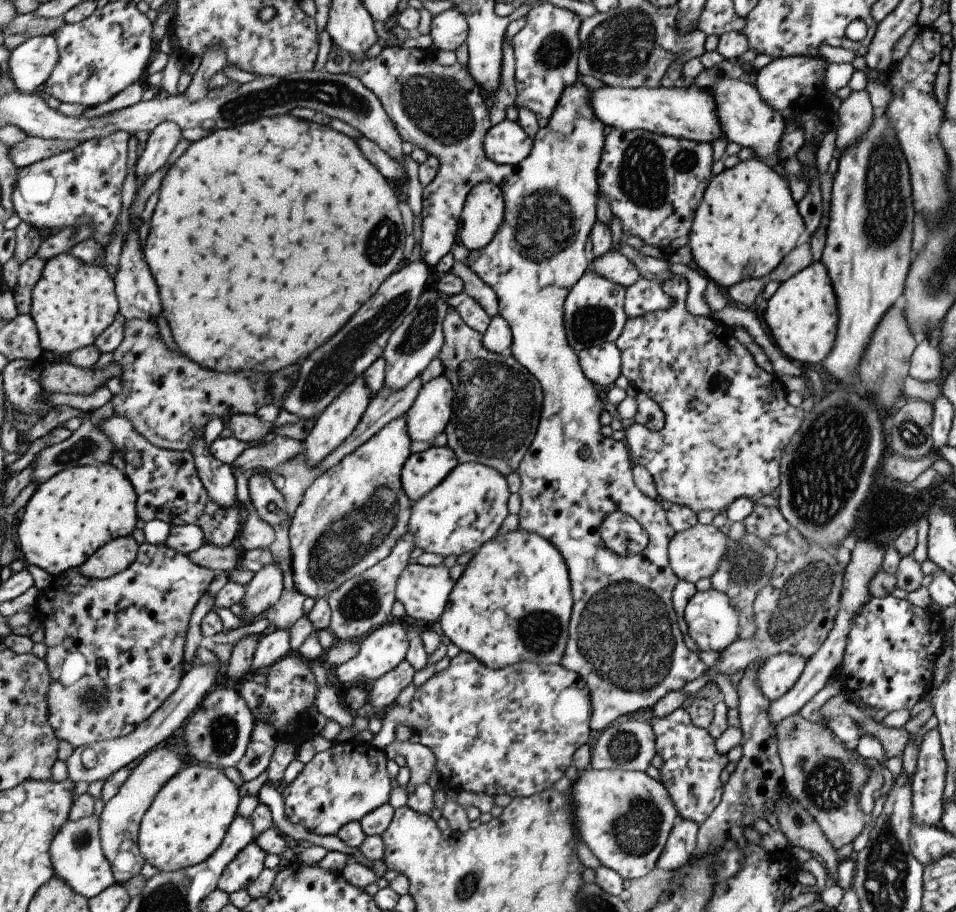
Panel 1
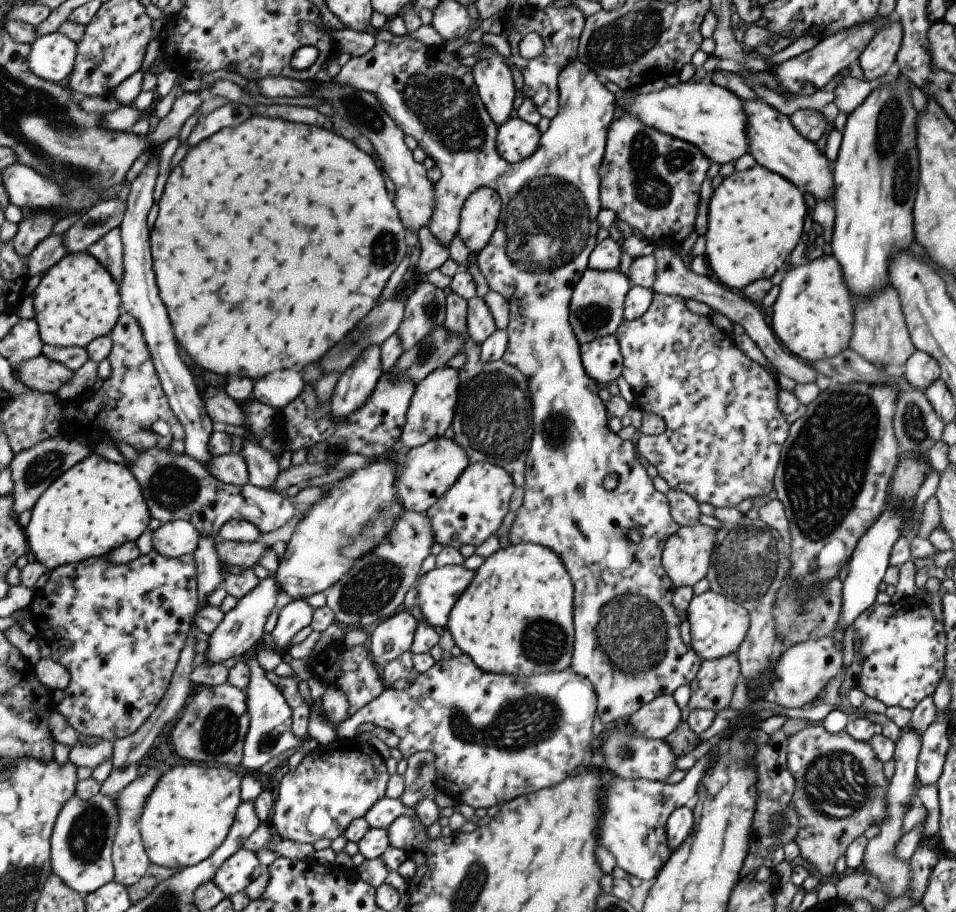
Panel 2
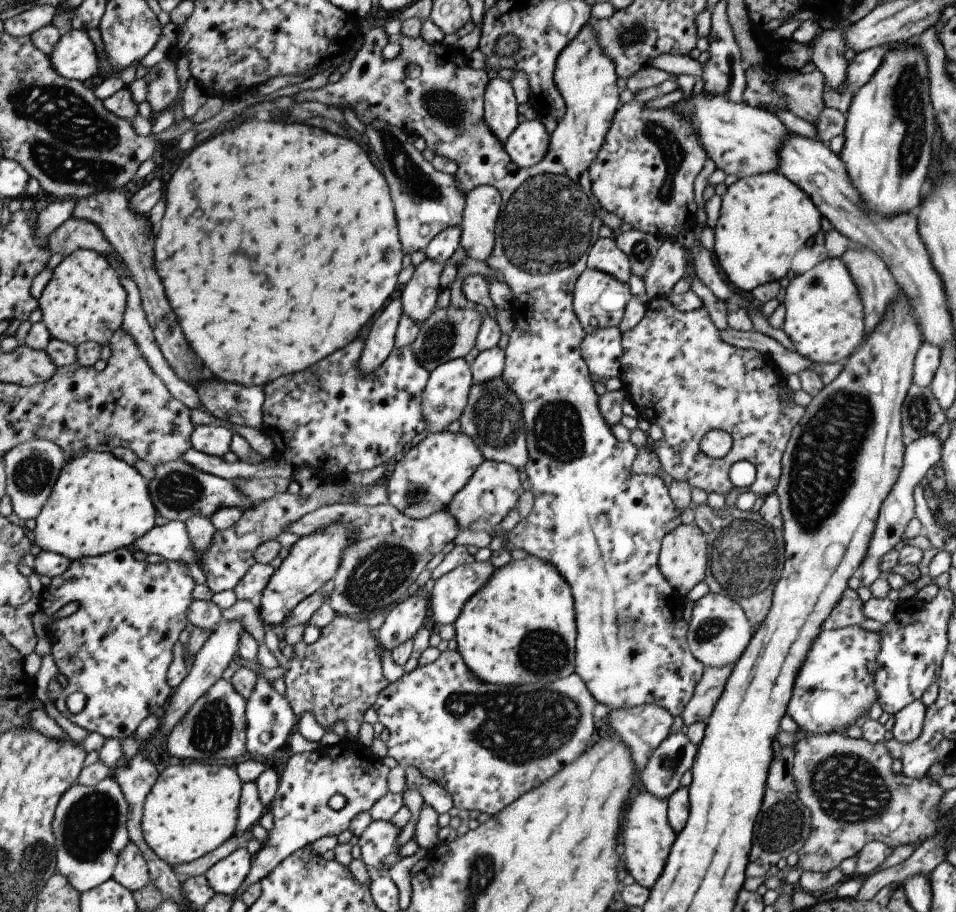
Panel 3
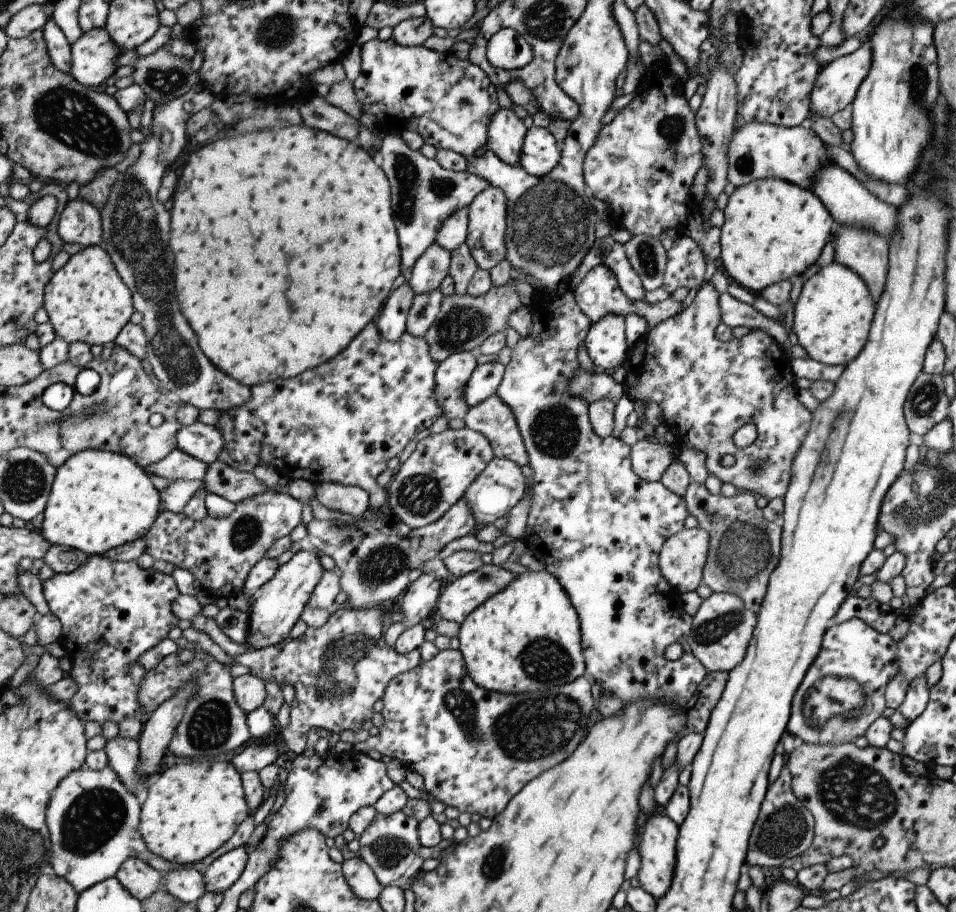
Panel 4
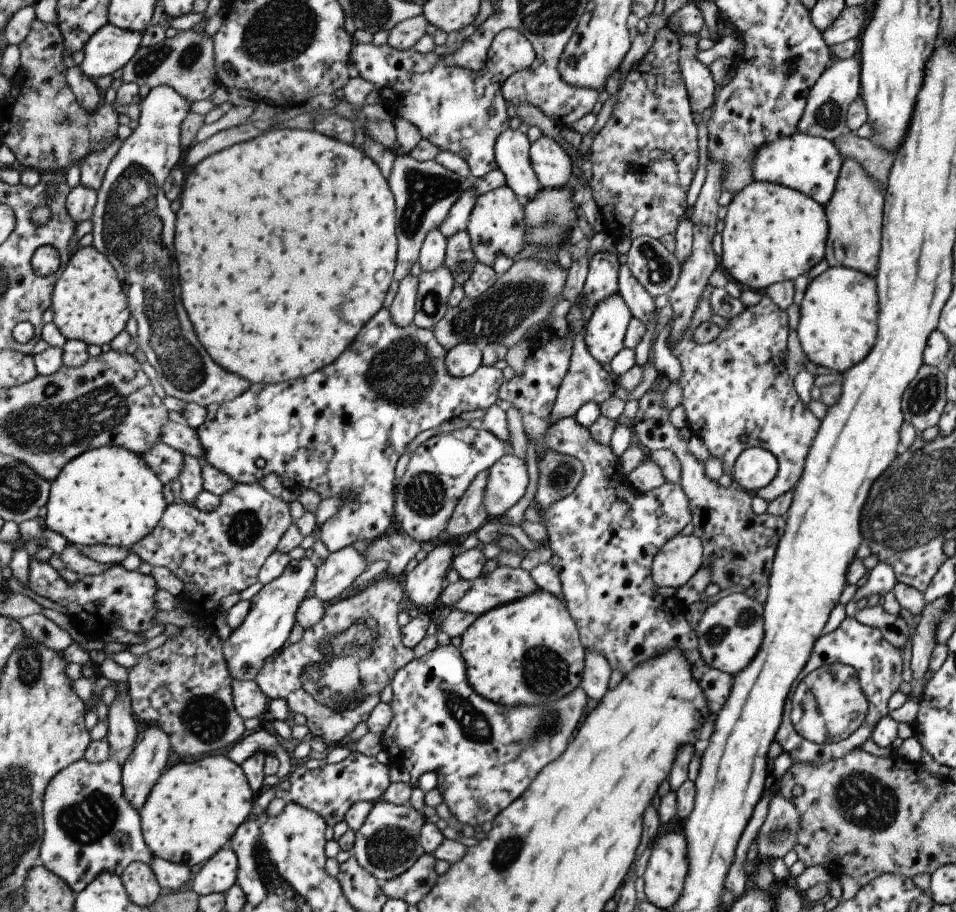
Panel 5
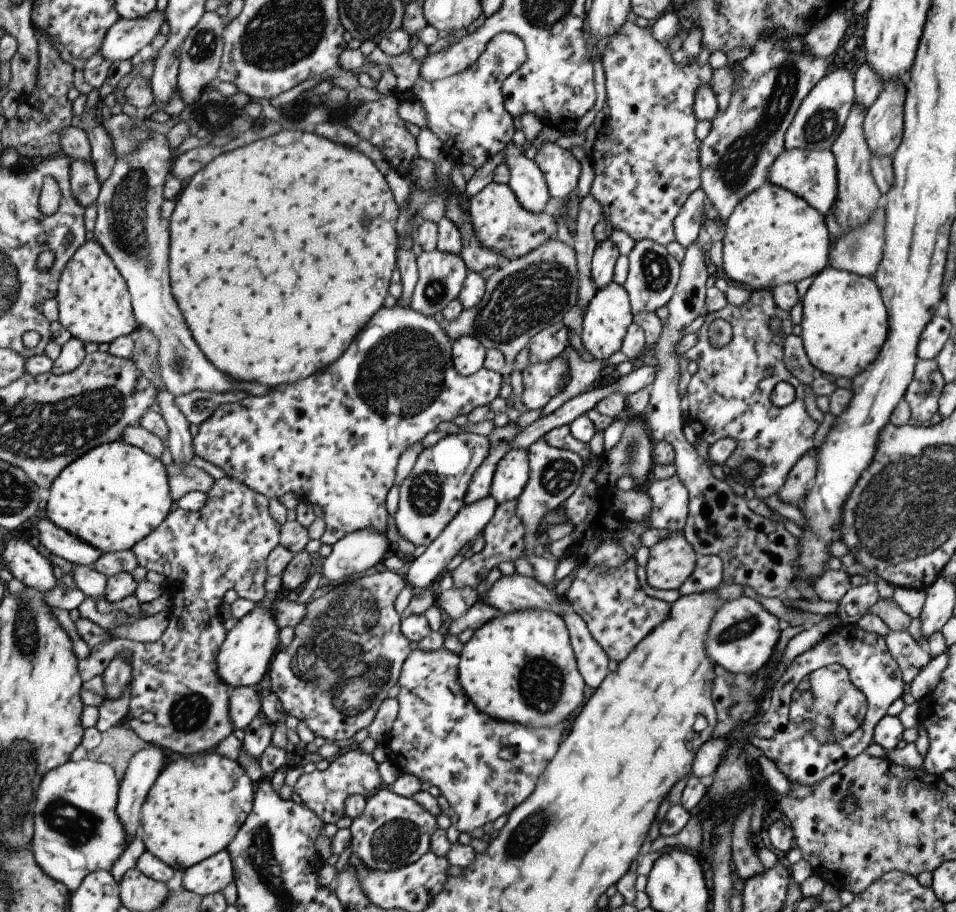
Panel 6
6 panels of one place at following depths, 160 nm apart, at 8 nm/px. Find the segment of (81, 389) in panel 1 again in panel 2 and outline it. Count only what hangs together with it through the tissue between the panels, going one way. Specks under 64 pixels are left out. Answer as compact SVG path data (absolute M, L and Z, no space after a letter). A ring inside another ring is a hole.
M47 355L26 360L15 368L18 380L31 391L57 393L75 374L66 364L51 360Z

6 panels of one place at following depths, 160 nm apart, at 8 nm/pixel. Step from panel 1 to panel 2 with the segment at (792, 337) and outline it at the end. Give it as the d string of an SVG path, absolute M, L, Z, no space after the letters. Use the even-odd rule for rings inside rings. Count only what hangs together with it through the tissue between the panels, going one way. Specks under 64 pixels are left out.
M833 255L817 257L807 264L788 266L778 285L778 295L772 304L771 318L768 323L779 342L791 354L799 356L805 362L828 359L848 348L848 342L854 327L854 299L842 277L842 272Z

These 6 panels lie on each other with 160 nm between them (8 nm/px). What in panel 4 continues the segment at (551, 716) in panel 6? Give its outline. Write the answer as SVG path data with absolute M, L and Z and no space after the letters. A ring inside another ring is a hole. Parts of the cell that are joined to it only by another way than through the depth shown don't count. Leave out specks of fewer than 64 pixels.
M526 570L518 574L511 584L474 608L460 622L456 637L467 674L477 686L486 691L504 695L546 691L551 686L561 686L585 675L575 609L563 588L547 570Z

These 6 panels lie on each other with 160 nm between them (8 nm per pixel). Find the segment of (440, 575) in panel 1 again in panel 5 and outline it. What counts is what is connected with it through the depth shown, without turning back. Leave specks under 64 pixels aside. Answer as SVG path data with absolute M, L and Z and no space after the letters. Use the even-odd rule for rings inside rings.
M498 565L492 572L470 581L467 592L449 608L482 615L499 605L523 598L534 590L537 586L529 571Z

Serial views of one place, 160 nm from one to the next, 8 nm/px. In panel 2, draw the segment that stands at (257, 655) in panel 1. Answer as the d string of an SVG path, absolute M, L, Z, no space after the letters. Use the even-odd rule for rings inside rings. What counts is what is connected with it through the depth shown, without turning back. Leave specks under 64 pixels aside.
M295 599L285 605L279 611L273 630L265 638L268 645L277 652L289 647L291 637L310 623L312 612L313 609L305 599Z

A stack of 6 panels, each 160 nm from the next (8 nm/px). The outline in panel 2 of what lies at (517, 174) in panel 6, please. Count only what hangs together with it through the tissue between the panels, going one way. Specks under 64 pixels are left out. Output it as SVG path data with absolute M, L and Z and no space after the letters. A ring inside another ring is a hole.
M483 44L476 54L478 61L471 67L475 88L489 118L498 127L511 118L511 104L517 90L513 87L509 67L493 47Z

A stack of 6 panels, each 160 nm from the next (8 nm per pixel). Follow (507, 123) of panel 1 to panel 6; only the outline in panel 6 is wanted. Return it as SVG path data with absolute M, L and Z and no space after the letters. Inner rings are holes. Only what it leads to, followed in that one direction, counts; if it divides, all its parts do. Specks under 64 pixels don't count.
M548 141L540 147L533 162L543 173L550 197L565 200L577 186L579 162L571 155L571 151Z

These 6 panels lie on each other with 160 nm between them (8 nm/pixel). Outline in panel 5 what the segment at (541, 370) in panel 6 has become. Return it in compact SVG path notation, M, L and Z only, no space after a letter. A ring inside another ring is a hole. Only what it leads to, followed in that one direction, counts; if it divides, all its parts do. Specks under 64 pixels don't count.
M570 330L565 340L553 334L544 347L537 346L529 352L520 376L503 381L498 388L498 398L503 401L503 405L513 405L522 414L523 430L526 438L535 443L537 459L545 449L553 449L562 455L575 457L582 464L581 480L578 480L572 493L539 511L539 517L545 518L544 527L548 536L544 546L548 546L553 552L547 563L553 565L557 571L564 605L577 627L585 651L600 652L610 664L611 670L619 669L624 675L656 652L669 647L679 647L690 664L694 679L699 680L705 667L698 653L696 634L690 630L685 620L687 604L675 596L662 597L656 594L650 575L650 564L655 553L667 539L677 535L685 524L691 522L688 500L680 484L664 482L646 493L640 493L629 484L627 476L621 473L619 457L612 453L608 445L597 444L587 432L587 428L579 425L572 417L560 419L553 425L548 422L558 386L568 371L573 337Z

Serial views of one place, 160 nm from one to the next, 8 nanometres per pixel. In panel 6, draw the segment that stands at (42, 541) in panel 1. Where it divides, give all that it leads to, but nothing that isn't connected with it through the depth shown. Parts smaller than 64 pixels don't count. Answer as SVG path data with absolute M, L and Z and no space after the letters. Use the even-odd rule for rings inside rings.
M115 440L90 450L58 476L50 488L44 514L104 555L129 550L145 539L173 507L159 459Z

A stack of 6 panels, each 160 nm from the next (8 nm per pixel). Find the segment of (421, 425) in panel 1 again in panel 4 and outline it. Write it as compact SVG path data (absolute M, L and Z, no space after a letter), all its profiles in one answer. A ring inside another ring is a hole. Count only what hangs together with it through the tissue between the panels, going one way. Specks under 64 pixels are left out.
M461 351L444 358L434 372L434 395L447 420L463 420L468 406L462 390L477 366L475 352Z

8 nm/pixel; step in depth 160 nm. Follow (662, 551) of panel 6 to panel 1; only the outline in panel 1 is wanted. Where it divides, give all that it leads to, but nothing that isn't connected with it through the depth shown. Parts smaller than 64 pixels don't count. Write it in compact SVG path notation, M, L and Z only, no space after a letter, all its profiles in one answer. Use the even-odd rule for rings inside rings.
M695 523L691 528L674 533L668 542L667 554L669 568L678 580L695 584L698 580L709 578L718 569L720 560L727 545L727 535L721 533L713 525Z

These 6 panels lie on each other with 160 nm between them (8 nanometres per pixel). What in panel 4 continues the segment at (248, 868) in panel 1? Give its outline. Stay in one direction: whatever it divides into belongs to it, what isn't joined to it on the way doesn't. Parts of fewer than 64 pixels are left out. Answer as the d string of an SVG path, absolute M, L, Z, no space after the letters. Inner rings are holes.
M237 847L215 858L202 874L204 890L210 893L225 892L243 872L247 853Z

